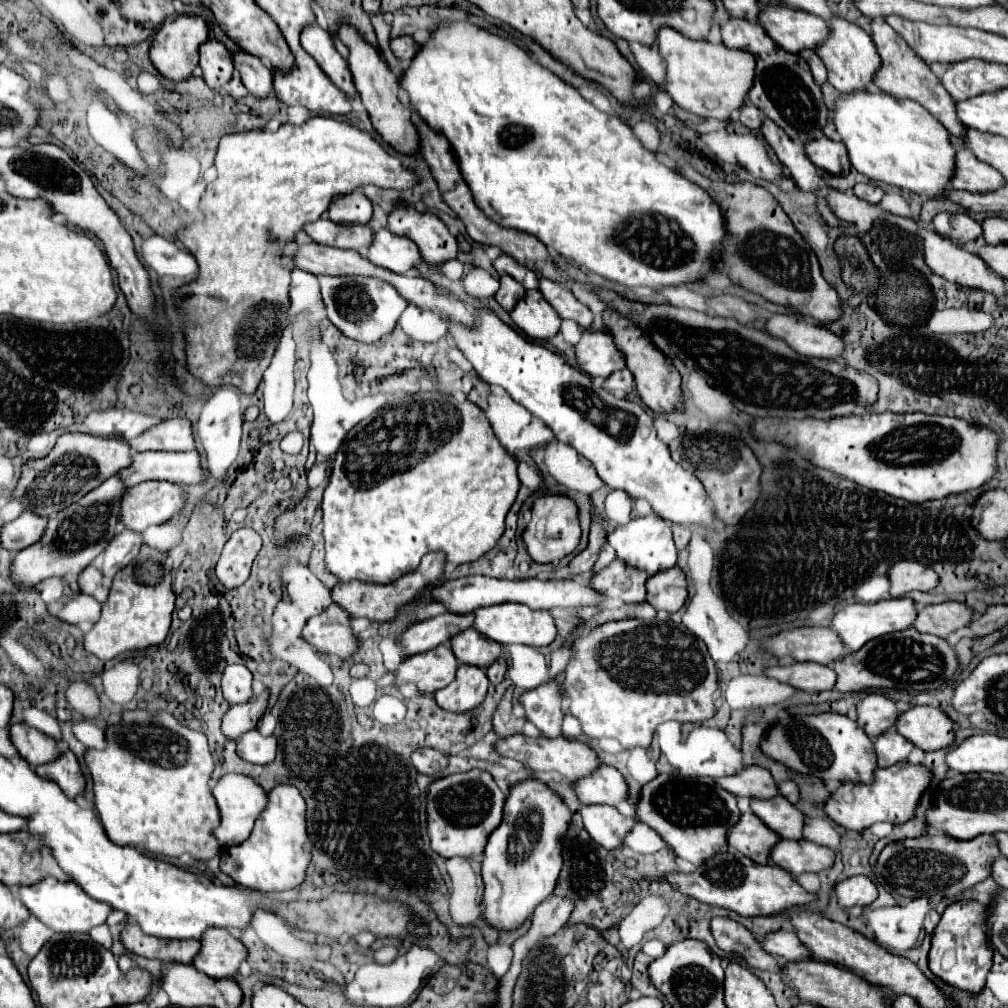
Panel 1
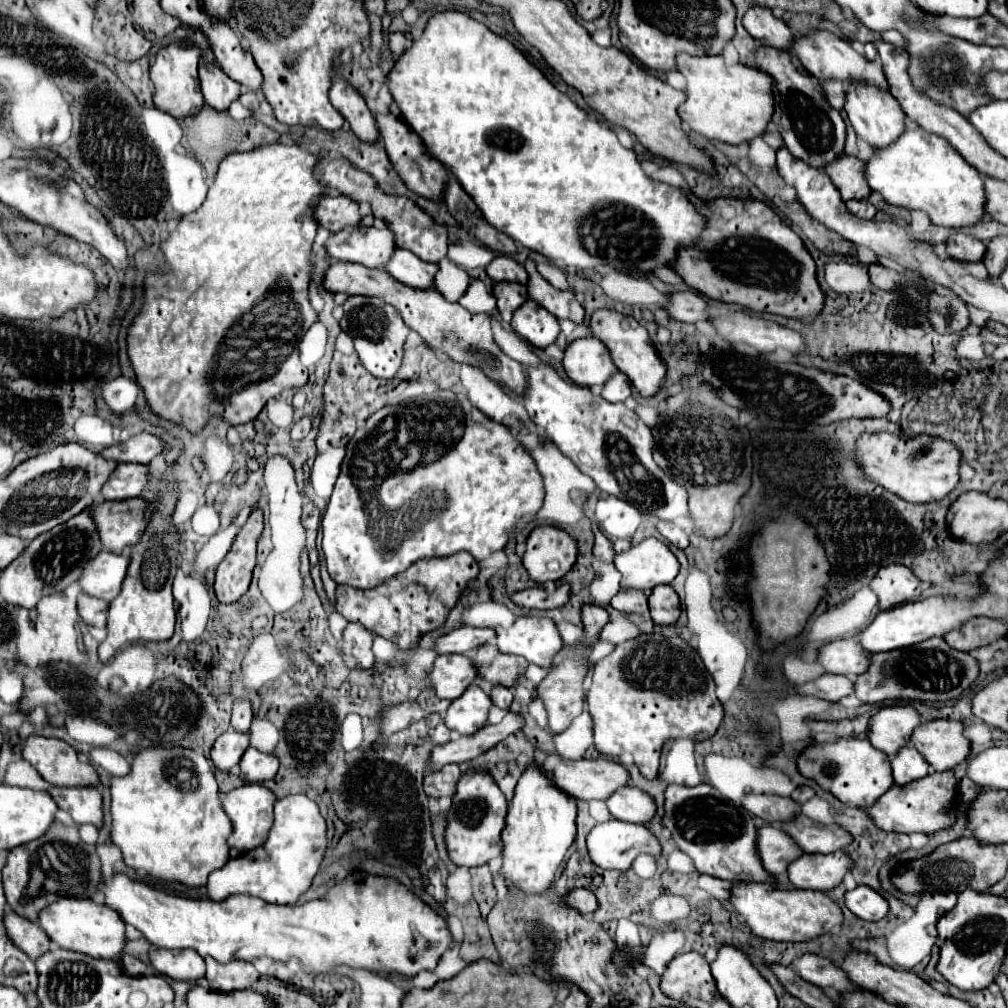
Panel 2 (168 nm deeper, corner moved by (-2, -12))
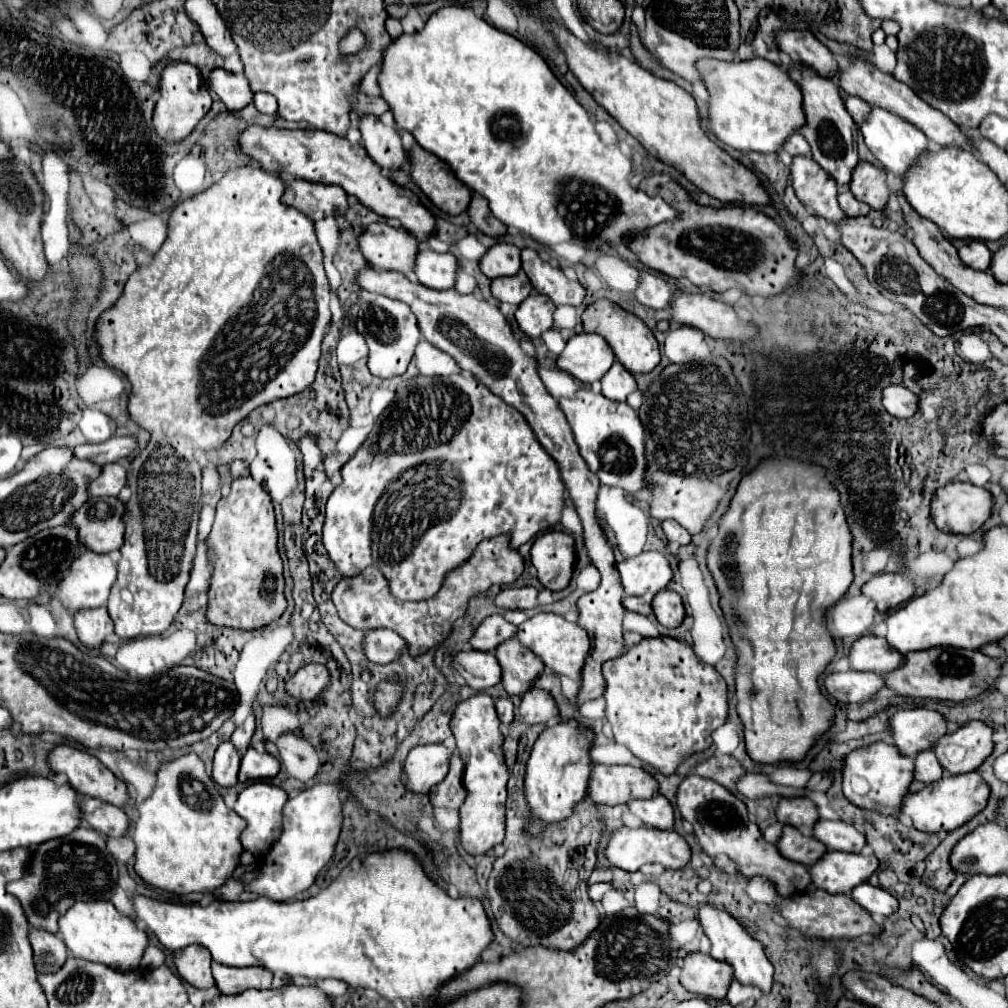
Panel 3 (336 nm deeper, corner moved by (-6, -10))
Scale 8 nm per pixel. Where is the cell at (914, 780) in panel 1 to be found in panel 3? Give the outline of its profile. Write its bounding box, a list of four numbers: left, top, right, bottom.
[902,773,990,833]

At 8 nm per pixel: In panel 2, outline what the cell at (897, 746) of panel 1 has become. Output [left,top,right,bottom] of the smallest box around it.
[892,747,928,785]

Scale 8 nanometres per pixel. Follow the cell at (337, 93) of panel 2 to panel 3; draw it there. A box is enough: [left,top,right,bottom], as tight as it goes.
[358,115,410,173]

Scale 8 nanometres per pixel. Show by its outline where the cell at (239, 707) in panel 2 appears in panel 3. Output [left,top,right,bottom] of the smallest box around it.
[230,715,254,755]

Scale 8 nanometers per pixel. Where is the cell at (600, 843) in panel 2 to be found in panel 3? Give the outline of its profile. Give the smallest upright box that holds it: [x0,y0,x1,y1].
[606,827,692,871]

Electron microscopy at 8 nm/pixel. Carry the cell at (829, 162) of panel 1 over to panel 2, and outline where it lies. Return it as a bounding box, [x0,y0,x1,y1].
[824,155,870,199]

